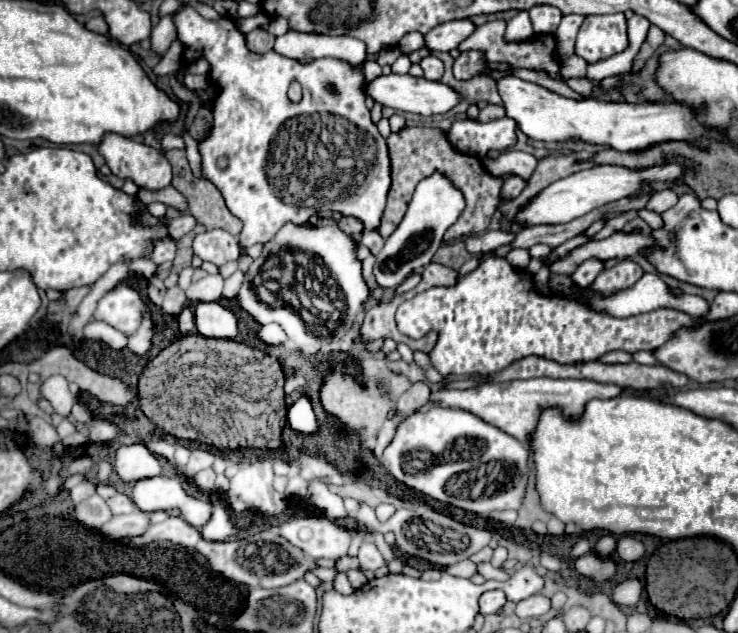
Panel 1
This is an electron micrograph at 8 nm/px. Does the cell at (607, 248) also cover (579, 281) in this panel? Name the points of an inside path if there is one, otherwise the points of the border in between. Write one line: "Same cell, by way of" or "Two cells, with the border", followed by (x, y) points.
Two cells, with the border (571, 276), (572, 273), (574, 273), (574, 271), (582, 263), (584, 263), (584, 261), (587, 261), (588, 259), (599, 259), (607, 263)

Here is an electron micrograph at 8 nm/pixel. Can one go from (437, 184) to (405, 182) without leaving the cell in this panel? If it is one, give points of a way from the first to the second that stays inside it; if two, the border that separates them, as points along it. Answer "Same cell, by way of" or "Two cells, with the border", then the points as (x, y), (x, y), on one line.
Two cells, with the border (411, 202), (418, 183), (431, 177), (433, 172), (436, 171), (439, 171), (446, 179), (449, 179), (456, 189)

